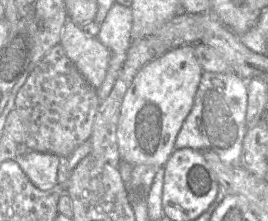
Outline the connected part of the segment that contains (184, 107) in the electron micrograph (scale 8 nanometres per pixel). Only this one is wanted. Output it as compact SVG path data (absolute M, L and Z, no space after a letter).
M193 44L168 51L139 70L125 93L118 120L116 135L122 161L164 167L193 106L202 73Z

